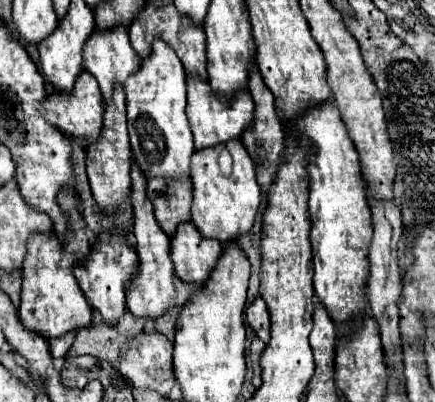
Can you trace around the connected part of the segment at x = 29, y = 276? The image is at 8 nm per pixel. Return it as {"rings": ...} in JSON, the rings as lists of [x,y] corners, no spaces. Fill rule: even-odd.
{"rings":[[[62,191],[60,195],[60,205],[64,211],[68,211],[70,221],[72,221],[72,233],[70,237],[62,243],[56,239],[56,235],[46,233],[46,235],[34,235],[28,241],[28,255],[24,261],[24,281],[22,281],[22,295],[20,295],[20,323],[32,331],[38,333],[46,339],[56,339],[62,337],[70,331],[78,331],[86,325],[92,323],[92,307],[86,303],[76,277],[74,277],[74,267],[78,261],[84,261],[90,255],[90,243],[86,235],[86,221],[82,219],[78,211],[78,199],[72,199],[70,193]]]}

